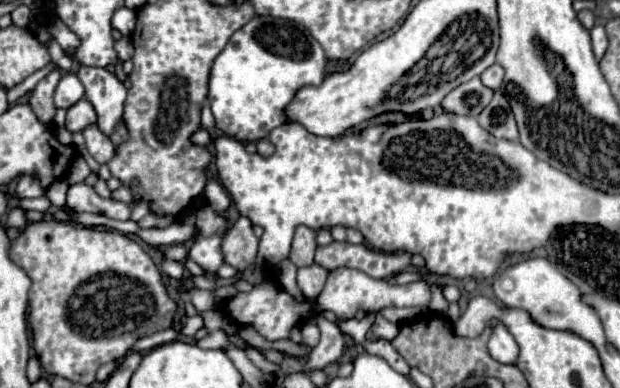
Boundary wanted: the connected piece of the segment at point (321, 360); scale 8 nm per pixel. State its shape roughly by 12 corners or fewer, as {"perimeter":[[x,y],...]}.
{"perimeter":[[317,320],[319,344],[311,350],[303,372],[321,370],[343,354],[337,324]]}

